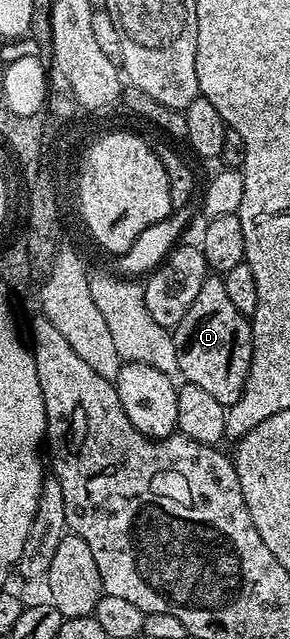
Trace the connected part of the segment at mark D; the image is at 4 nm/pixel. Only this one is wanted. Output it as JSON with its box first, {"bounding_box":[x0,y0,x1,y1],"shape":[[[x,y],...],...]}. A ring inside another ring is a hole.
{"bounding_box":[174,275,252,407],"shape":[[[209,275],[202,283],[202,288],[198,291],[197,298],[194,299],[194,303],[190,303],[190,311],[186,311],[186,315],[182,315],[182,319],[177,323],[174,330],[174,336],[176,338],[176,354],[178,355],[178,363],[180,364],[178,370],[179,376],[184,376],[183,380],[187,382],[187,384],[202,387],[202,391],[214,395],[214,399],[218,399],[218,403],[222,406],[227,407],[234,403],[238,403],[238,399],[244,394],[246,379],[248,378],[248,372],[250,371],[250,359],[252,358],[252,326],[249,318],[243,317],[234,307],[234,302],[229,298],[226,287],[224,286],[223,276]]]}

